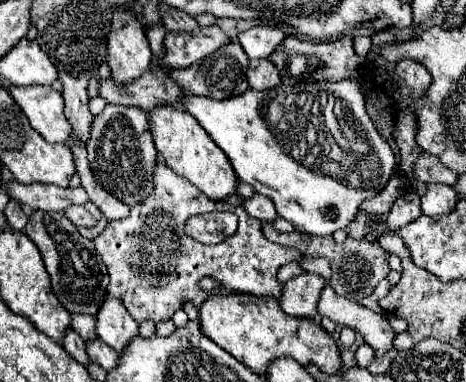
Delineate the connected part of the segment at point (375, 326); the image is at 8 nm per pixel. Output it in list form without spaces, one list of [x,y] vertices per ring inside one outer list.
[[[324,286],[316,310],[320,316],[328,316],[336,324],[358,330],[364,336],[366,344],[370,344],[376,352],[386,354],[392,348],[394,330],[390,328],[386,316],[376,314],[350,298],[338,296],[330,286]]]

